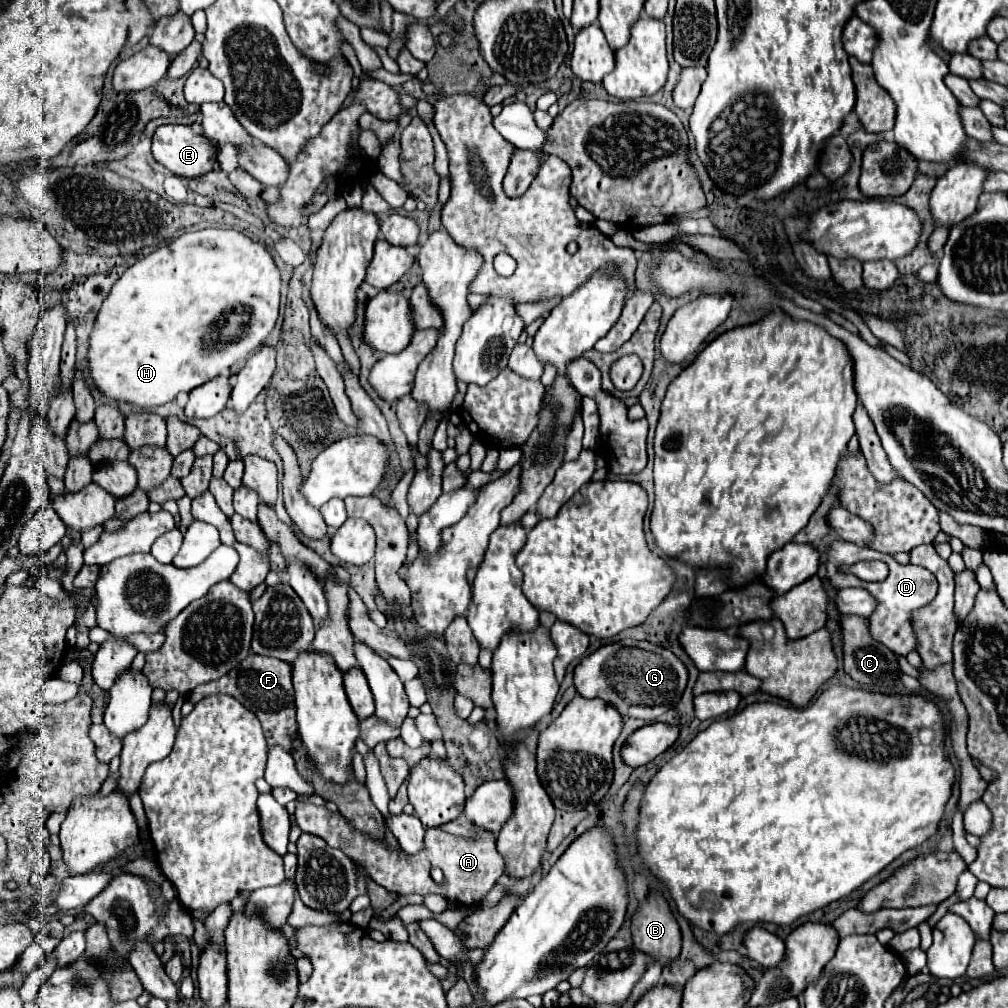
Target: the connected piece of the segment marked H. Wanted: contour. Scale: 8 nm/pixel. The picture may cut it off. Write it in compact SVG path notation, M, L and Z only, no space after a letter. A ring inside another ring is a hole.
M206 228L178 236L132 264L104 300L90 334L88 352L88 366L96 386L112 400L124 400L152 410L154 406L174 400L178 392L190 392L214 376L228 372L234 362L242 356L250 356L250 352L262 346L274 328L280 310L280 282L278 266L268 248L242 232ZM238 306L250 312L250 322L242 340L226 342L224 346L214 342L212 330L218 326L218 320Z

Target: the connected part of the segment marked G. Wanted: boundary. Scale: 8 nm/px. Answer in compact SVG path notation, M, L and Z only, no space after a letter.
M618 640L586 656L574 668L574 686L580 696L602 698L612 704L622 718L656 720L680 702L686 688L686 666L666 648L638 640Z

